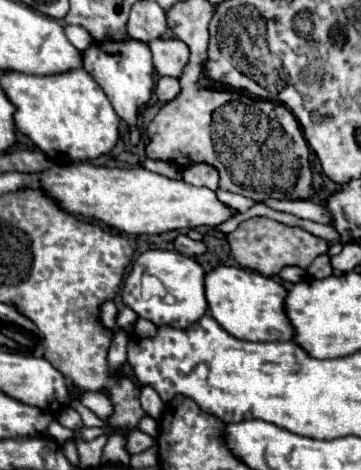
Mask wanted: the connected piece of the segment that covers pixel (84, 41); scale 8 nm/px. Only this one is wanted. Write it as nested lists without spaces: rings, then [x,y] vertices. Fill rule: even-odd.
[[[65,25],[65,35],[67,35],[67,39],[69,39],[79,51],[83,51],[83,49],[93,41],[91,35],[87,33],[87,29],[77,27],[77,25]]]

